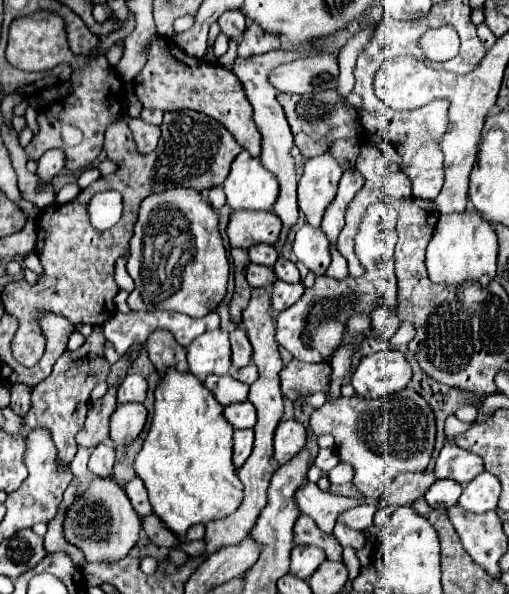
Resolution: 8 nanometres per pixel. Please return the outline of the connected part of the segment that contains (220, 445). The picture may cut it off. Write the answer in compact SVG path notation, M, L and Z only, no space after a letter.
M167 374L155 390L155 414L149 428L149 434L143 442L141 452L135 458L135 472L143 480L153 514L179 538L195 524L207 524L209 520L221 520L233 514L243 500L243 484L235 474L231 462L233 454L233 428L223 422L223 406L211 398L211 392L205 390L203 382L193 374Z

